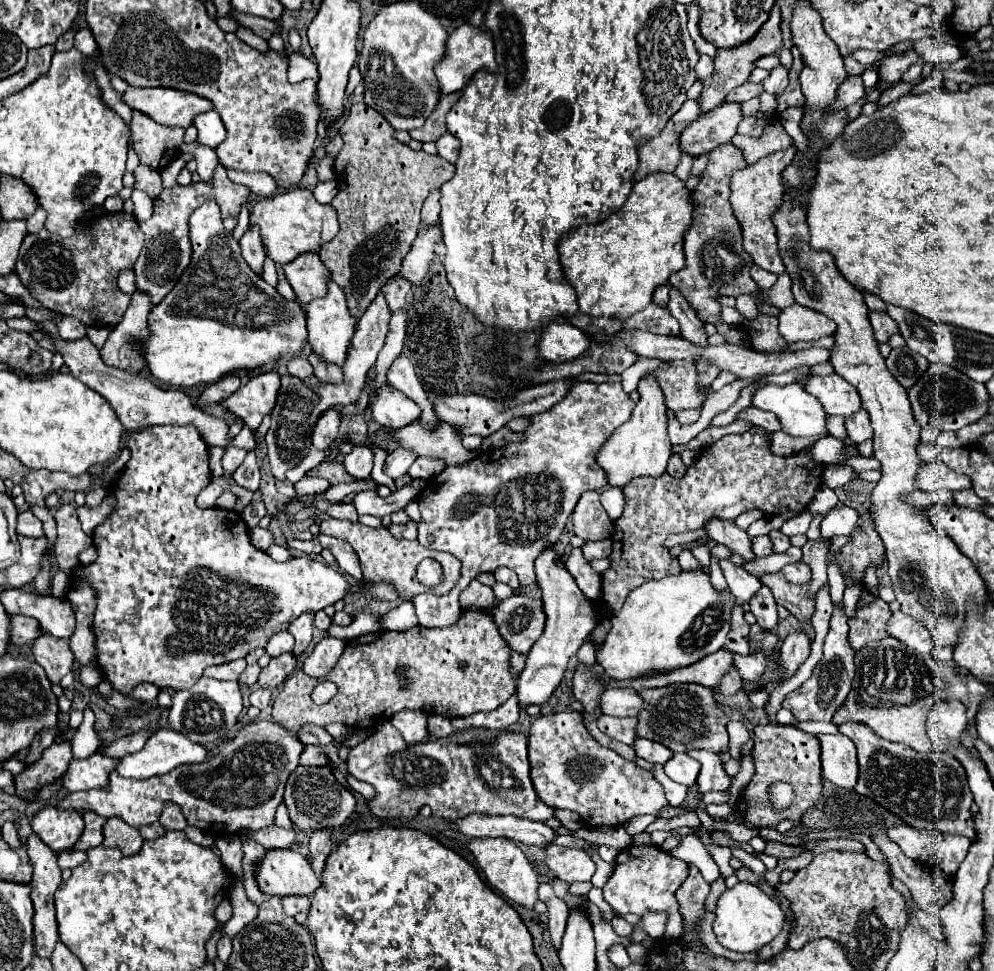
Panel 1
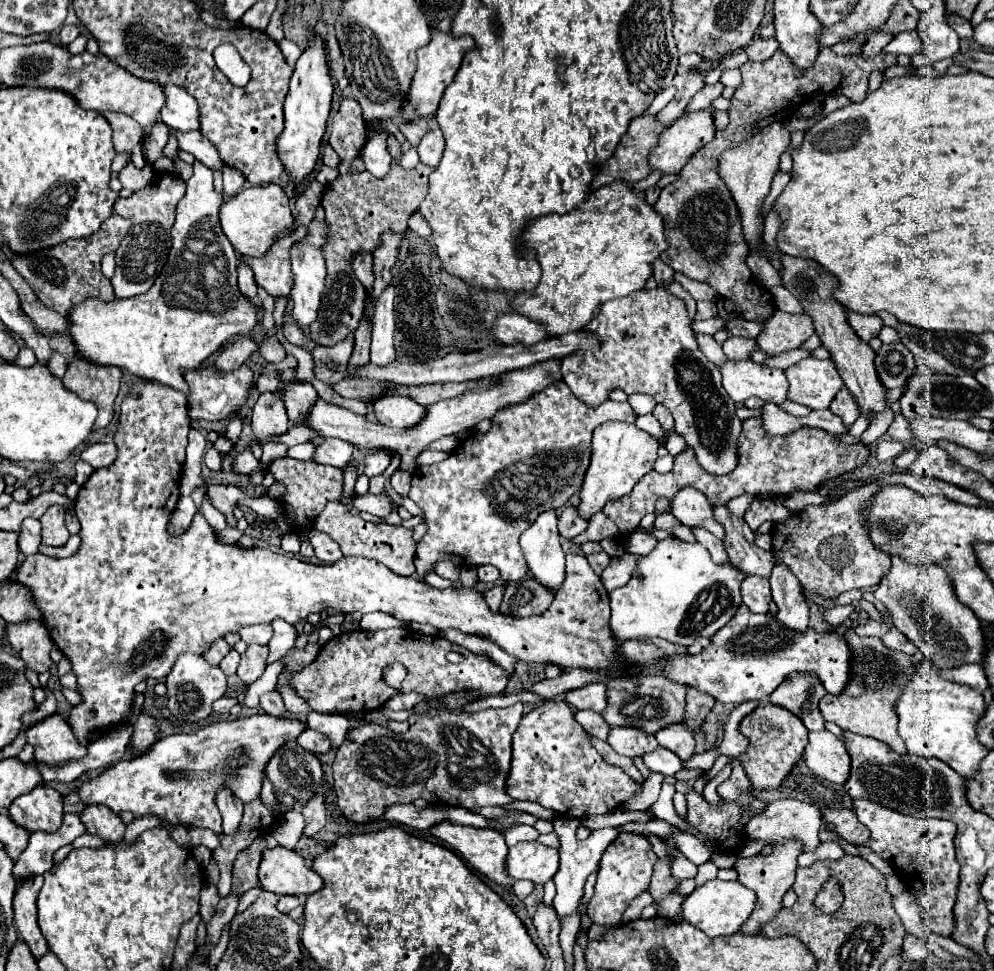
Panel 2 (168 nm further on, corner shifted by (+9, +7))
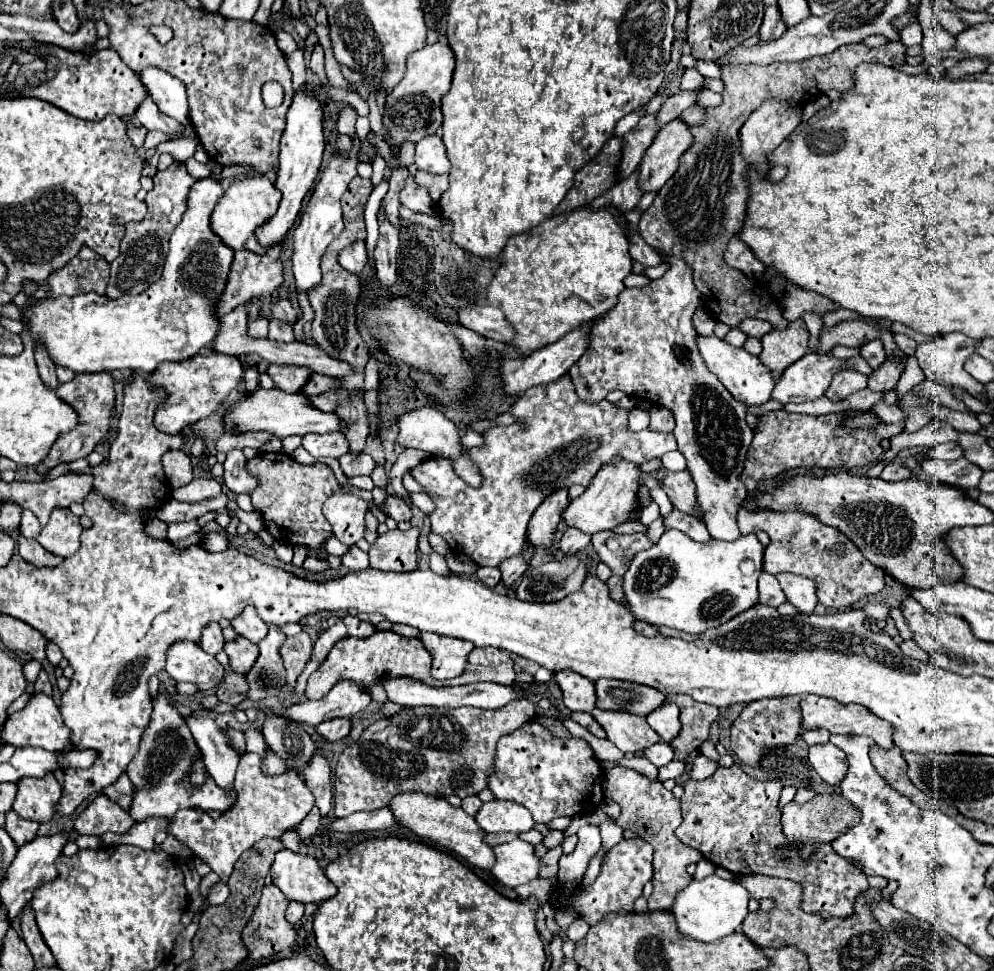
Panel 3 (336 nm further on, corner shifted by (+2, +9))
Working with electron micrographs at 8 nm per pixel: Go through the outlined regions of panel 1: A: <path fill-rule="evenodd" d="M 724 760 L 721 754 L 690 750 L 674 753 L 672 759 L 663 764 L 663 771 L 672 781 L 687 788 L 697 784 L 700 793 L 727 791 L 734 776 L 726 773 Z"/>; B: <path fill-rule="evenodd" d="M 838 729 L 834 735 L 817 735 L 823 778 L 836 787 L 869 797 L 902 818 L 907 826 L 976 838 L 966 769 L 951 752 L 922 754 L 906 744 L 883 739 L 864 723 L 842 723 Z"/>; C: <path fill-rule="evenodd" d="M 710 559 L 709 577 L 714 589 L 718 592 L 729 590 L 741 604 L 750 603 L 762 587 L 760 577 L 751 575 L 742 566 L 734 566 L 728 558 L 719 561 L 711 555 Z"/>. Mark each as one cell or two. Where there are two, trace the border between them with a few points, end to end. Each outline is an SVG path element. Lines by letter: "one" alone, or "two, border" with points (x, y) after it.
A: two, border (687, 752), (688, 755), (700, 764), (696, 778), (697, 783)
B: two, border (839, 732), (852, 741), (856, 751), (858, 774), (853, 789)
C: two, border (720, 561), (719, 566), (729, 589)

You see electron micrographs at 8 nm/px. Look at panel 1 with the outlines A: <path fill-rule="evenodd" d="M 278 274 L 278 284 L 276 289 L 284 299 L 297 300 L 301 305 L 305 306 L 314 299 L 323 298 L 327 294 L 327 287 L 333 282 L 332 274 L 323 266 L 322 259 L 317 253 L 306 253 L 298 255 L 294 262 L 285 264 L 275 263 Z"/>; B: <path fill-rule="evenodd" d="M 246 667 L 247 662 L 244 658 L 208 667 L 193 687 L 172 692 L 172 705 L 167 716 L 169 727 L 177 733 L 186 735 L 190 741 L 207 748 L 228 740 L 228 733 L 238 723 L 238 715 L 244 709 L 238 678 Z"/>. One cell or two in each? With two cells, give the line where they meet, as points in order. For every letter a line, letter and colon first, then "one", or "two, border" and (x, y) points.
A: two, border (283, 266), (284, 277), (293, 290), (296, 299)
B: two, border (203, 676), (213, 677), (218, 680), (237, 681)

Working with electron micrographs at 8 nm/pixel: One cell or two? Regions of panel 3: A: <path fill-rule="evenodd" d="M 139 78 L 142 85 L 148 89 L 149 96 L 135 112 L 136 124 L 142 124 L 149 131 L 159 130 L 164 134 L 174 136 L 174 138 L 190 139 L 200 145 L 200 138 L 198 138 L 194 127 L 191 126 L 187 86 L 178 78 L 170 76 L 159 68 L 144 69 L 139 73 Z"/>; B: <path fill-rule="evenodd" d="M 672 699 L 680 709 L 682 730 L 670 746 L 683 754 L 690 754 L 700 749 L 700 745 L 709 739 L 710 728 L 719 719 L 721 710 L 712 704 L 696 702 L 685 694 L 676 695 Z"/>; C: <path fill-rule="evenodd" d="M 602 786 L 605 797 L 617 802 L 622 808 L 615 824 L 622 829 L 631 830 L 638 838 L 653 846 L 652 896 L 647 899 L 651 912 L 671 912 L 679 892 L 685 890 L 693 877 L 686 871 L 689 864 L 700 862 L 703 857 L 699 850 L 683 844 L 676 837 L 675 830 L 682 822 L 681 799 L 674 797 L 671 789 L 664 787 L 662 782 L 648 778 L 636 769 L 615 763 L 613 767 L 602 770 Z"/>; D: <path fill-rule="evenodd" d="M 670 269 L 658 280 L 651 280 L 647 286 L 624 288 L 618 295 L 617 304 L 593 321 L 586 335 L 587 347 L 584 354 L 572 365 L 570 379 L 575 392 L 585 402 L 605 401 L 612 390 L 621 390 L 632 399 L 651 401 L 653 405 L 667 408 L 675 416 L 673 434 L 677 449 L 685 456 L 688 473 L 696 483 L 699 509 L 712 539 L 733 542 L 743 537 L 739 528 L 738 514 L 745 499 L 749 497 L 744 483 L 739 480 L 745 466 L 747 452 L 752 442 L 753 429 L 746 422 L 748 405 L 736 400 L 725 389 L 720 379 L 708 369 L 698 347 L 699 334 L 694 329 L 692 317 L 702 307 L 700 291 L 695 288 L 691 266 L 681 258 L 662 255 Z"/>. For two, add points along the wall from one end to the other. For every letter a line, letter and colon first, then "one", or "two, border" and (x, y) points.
A: two, border (149, 94), (152, 101), (163, 113), (173, 117), (182, 124), (190, 125)
B: one
C: one
D: one

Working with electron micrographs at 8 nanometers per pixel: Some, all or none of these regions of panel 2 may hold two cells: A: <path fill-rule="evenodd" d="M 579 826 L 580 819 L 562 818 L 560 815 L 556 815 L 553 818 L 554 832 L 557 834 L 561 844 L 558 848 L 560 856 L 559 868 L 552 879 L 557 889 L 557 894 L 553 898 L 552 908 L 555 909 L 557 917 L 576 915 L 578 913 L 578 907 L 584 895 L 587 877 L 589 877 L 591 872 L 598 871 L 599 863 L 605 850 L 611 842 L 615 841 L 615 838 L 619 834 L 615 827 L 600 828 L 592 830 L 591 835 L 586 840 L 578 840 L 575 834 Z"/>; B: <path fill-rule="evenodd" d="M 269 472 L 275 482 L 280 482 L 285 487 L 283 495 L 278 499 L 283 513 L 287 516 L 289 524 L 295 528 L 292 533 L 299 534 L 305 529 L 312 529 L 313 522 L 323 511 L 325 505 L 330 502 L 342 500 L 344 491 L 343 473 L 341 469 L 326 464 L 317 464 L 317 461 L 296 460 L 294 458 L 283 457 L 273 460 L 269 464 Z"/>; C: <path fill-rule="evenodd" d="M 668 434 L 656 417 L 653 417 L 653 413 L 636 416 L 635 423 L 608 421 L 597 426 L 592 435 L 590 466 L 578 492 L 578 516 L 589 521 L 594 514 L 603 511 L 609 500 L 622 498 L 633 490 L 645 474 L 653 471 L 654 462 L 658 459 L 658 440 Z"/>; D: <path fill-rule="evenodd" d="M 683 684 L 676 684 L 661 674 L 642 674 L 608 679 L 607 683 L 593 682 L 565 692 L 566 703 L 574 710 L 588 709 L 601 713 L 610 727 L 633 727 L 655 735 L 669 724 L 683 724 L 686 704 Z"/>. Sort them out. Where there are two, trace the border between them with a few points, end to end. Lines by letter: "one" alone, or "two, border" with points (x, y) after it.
A: one
B: one
C: two, border (635, 423), (638, 428), (646, 431), (657, 440)
D: two, border (606, 683), (605, 695), (607, 704), (601, 713)

